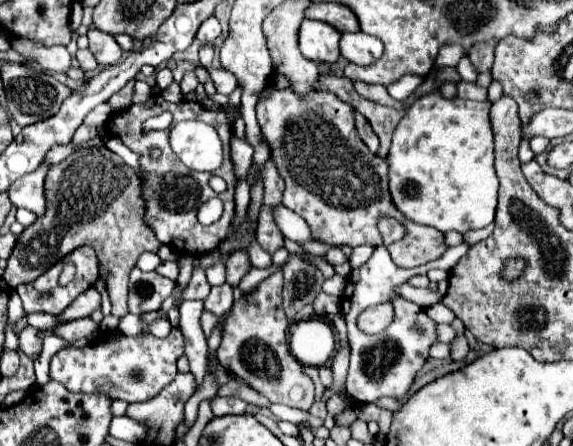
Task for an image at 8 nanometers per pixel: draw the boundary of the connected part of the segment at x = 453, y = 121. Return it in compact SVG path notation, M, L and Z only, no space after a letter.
M439 90L421 96L399 122L393 144L387 154L389 164L389 190L395 208L409 220L433 226L439 232L457 230L467 232L485 228L495 218L497 206L497 176L495 176L495 140L489 122L489 102L473 102L461 98L445 98Z

